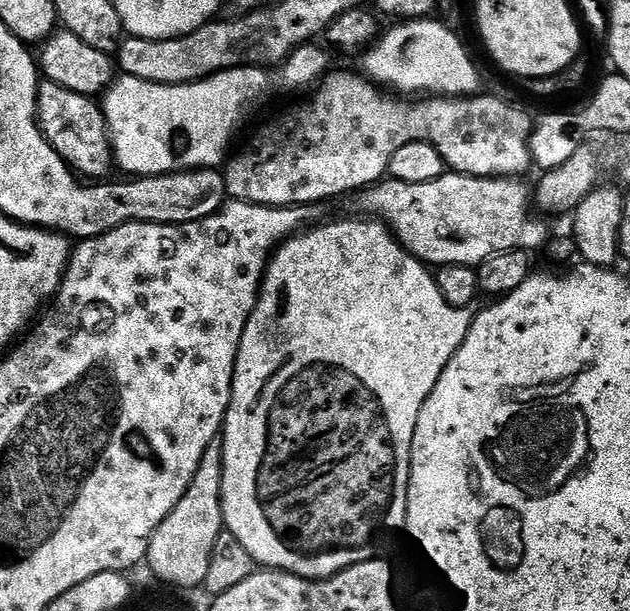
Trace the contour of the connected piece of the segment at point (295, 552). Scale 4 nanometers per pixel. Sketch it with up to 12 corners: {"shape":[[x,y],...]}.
{"shape":[[372,216],[269,259],[224,529],[330,578],[405,529],[472,309]]}

